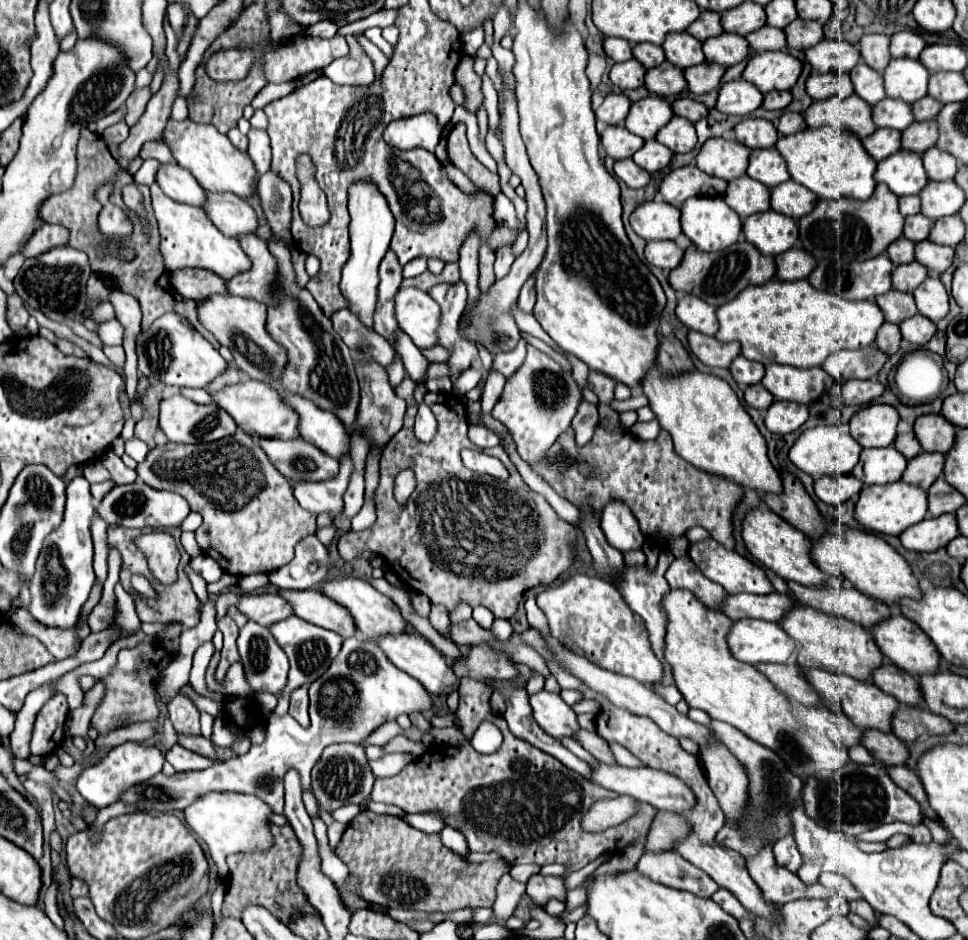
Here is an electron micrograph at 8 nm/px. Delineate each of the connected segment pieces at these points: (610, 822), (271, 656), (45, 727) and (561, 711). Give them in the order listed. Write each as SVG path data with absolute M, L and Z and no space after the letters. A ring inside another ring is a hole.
M627 795L597 801L584 815L581 825L587 832L600 832L627 820L636 810L636 802Z
M248 620L246 628L242 628L238 636L238 652L242 658L242 666L250 688L254 692L272 692L278 696L288 680L288 658L284 650L278 646L278 642L274 640L272 632L266 626L260 626L254 620Z
M56 696L56 698L52 698L50 702L44 704L44 708L38 712L34 722L31 754L46 756L46 754L54 752L56 744L62 738L66 718L68 718L66 696ZM52 736L54 736L54 740L52 740Z
M540 690L530 696L530 706L534 708L534 720L540 728L554 738L574 738L580 730L576 712L558 694Z

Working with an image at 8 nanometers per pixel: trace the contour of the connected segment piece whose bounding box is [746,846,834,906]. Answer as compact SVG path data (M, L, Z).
M772 846L762 848L754 858L746 860L746 868L752 876L752 880L760 886L764 898L772 904L786 904L798 898L826 898L832 896L834 892L824 888L822 884L804 884L794 872L782 868L776 864Z

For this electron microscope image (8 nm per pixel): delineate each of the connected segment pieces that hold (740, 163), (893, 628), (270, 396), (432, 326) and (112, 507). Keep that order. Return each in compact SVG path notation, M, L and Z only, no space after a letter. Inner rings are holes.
M710 138L704 142L700 154L696 156L696 162L702 172L730 182L746 174L748 154L750 150L746 146L736 144L736 140Z
M892 616L890 620L884 620L878 626L874 626L872 634L874 634L874 640L876 640L878 648L882 650L882 654L888 660L892 660L898 668L906 670L908 674L924 676L924 674L936 674L938 672L940 652L936 650L932 640L912 620L908 620L904 616Z
M246 380L234 386L228 386L212 396L220 408L230 412L230 416L236 420L236 424L252 436L262 436L262 438L282 438L282 440L296 440L300 438L298 432L298 414L282 400L274 388L268 384L256 382L256 380Z
M400 288L396 296L396 320L418 348L432 348L438 344L436 332L440 326L440 306L430 298L428 292L416 288Z
M132 482L126 486L114 486L100 502L98 514L108 524L122 524L126 528L170 528L182 524L182 520L190 514L190 506L180 494L168 490L154 490L144 482Z

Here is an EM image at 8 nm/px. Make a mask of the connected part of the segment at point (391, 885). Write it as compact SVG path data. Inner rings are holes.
M366 804L342 834L336 856L346 862L352 874L360 876L366 902L382 908L418 908L424 912L492 908L498 880L510 870L504 860L470 862L446 848L440 834L420 832L396 816L374 814Z

